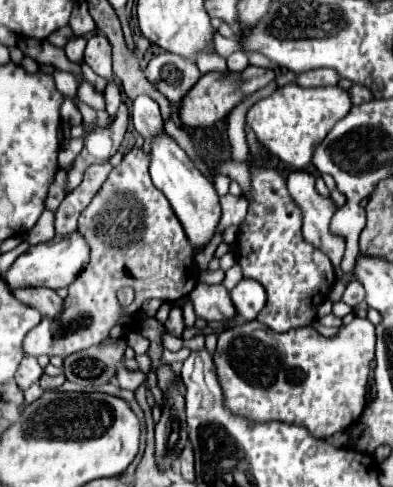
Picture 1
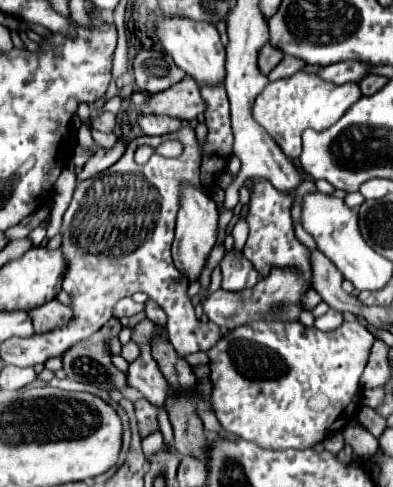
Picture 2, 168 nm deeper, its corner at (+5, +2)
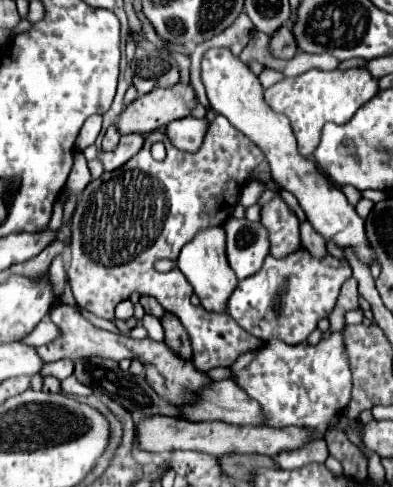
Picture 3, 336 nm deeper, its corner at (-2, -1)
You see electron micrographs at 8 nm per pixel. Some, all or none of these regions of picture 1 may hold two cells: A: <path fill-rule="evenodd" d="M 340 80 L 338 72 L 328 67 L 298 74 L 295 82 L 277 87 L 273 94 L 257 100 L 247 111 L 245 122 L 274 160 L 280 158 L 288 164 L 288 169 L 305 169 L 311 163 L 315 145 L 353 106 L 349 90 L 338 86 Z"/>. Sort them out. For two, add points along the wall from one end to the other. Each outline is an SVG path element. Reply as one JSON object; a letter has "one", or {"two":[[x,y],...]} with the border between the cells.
{"A":{"two":[[295,82],[305,87],[337,85]]}}

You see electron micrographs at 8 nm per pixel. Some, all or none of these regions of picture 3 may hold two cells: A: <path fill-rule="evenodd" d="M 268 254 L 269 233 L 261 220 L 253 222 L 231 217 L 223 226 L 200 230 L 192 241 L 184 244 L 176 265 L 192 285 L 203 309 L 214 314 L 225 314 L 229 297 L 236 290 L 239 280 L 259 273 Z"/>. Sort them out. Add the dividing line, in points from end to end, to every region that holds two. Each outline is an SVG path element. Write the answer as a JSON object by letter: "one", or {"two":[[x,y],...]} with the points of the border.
{"A":{"two":[[223,226],[227,261],[239,279]]}}

